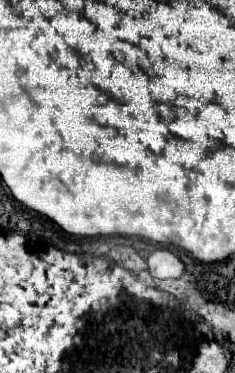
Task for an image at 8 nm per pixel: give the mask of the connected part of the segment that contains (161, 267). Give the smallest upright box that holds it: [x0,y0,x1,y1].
[147,248,185,280]

